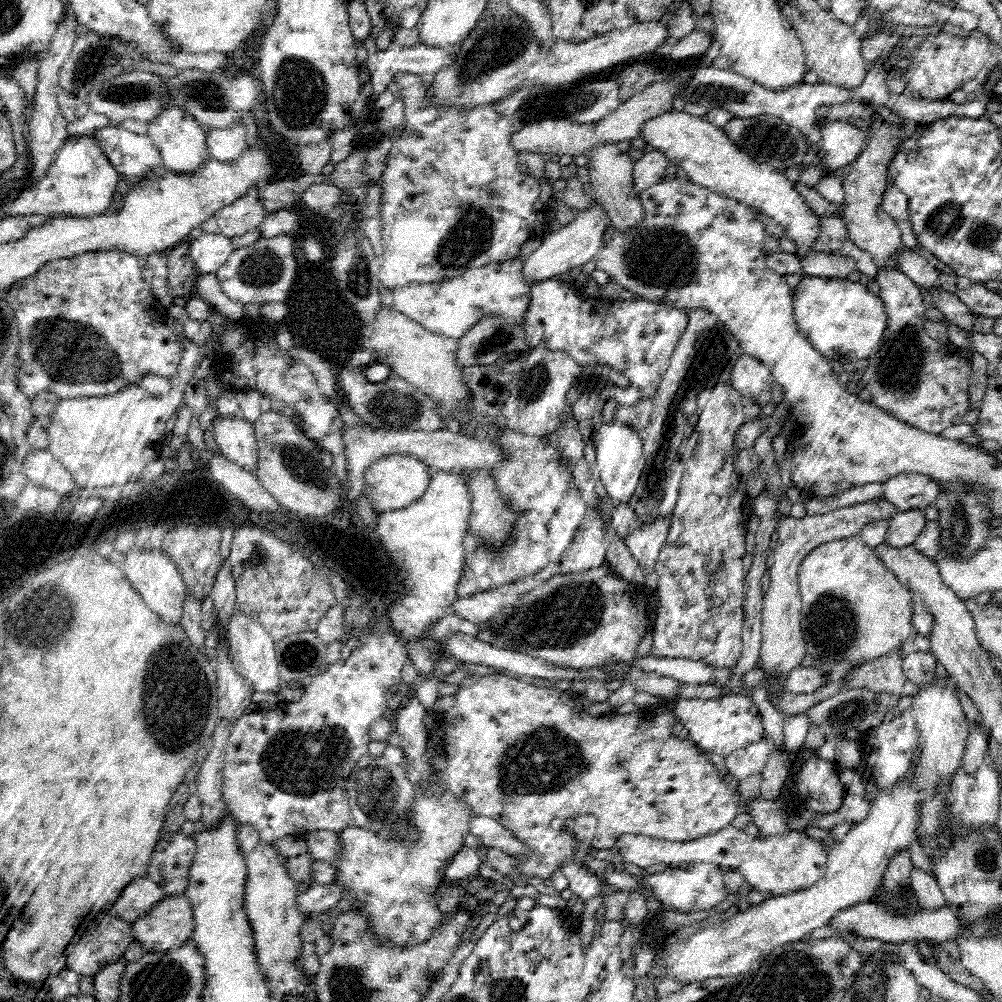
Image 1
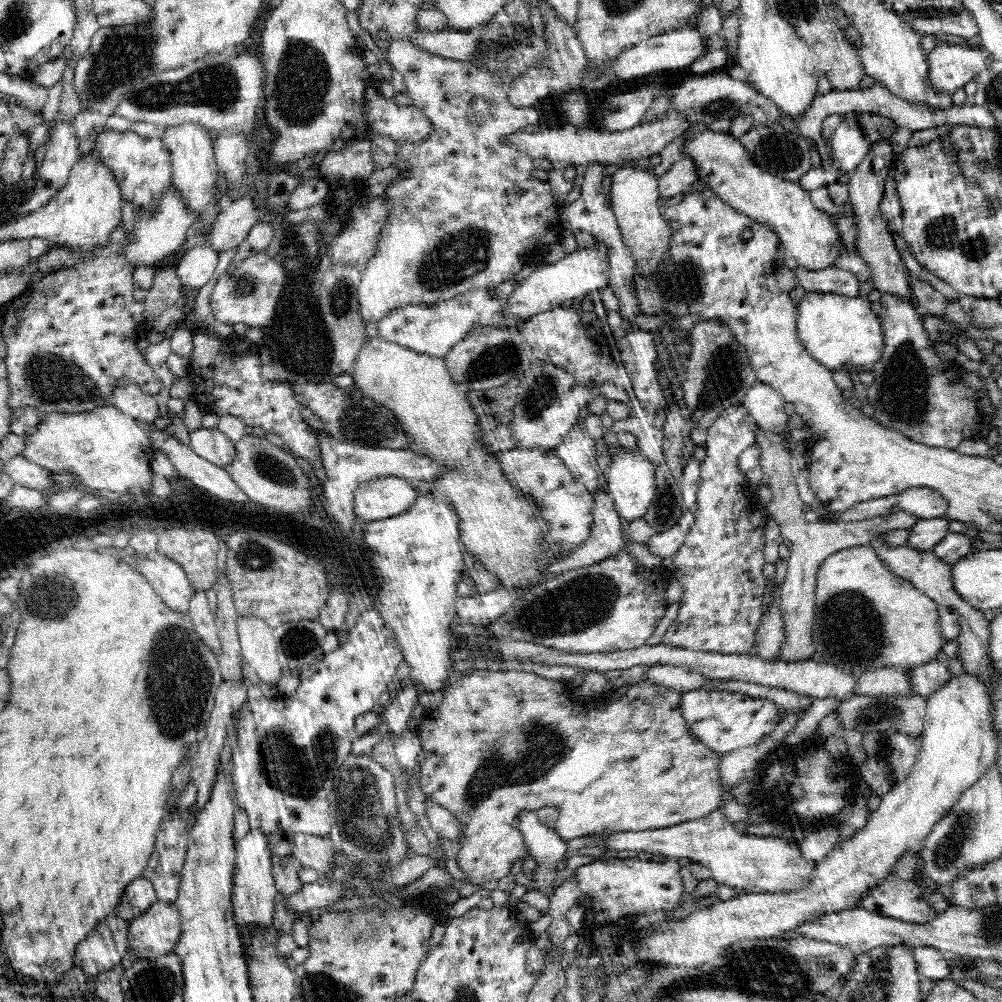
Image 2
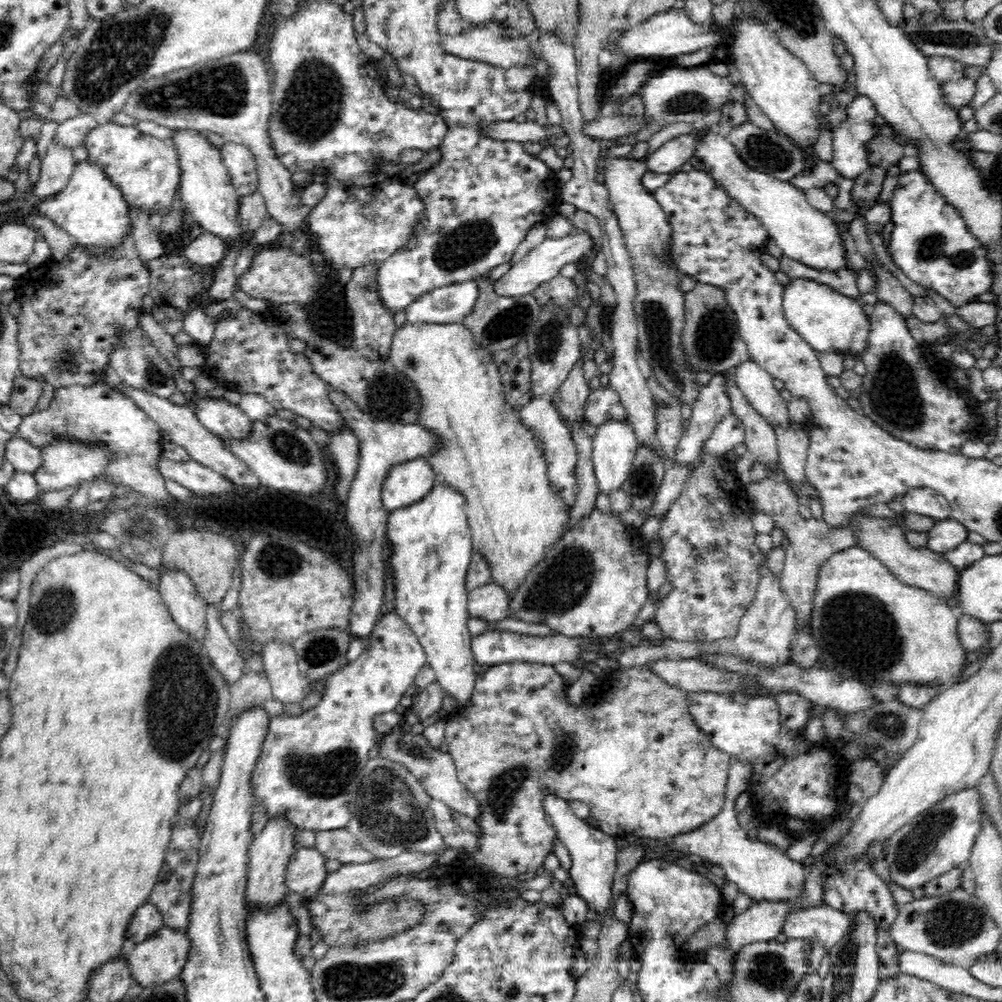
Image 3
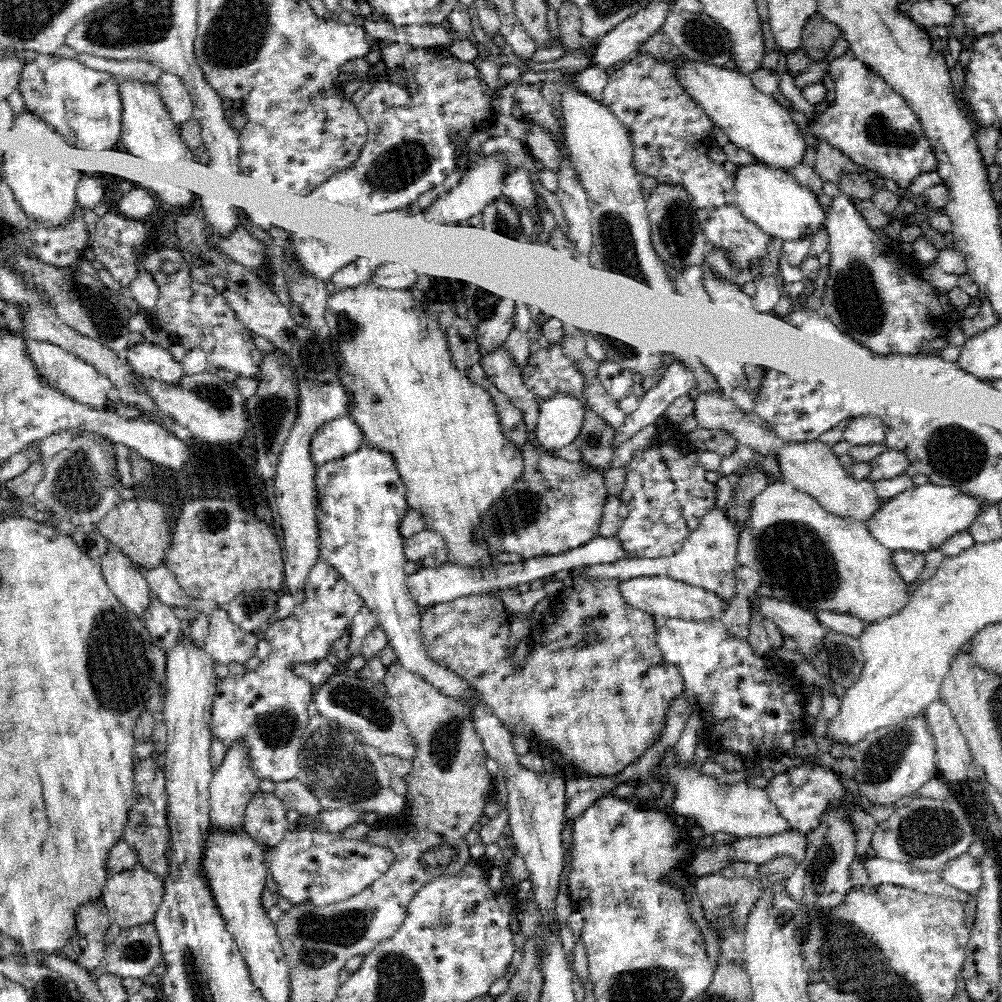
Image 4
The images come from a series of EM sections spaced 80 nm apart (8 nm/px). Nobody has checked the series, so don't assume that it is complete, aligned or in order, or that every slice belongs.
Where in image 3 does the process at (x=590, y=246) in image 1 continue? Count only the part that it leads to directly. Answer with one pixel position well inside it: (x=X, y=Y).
(x=543, y=264)

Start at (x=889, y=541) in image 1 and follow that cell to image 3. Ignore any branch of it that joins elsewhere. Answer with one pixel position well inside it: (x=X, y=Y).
(x=946, y=534)

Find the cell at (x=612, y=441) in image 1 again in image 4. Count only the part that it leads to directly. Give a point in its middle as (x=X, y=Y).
(x=560, y=418)

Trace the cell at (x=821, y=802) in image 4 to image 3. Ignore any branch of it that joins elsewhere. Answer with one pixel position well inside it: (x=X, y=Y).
(x=856, y=887)

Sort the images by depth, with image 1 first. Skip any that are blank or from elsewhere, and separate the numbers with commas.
1, 2, 3, 4

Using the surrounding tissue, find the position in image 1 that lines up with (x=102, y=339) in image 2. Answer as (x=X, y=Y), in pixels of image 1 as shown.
(x=116, y=311)

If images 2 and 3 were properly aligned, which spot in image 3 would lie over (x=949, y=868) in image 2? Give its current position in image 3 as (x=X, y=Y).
(x=911, y=867)

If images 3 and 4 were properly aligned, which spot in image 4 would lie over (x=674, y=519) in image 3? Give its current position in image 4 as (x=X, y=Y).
(x=624, y=460)

